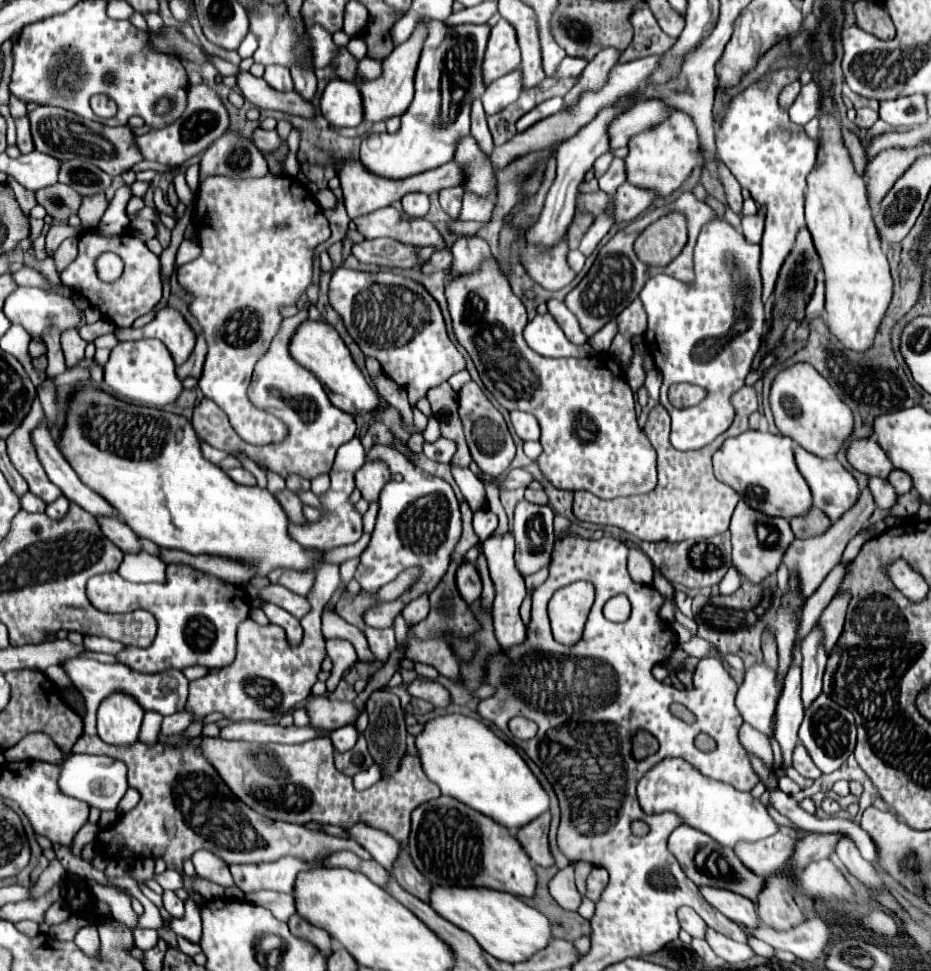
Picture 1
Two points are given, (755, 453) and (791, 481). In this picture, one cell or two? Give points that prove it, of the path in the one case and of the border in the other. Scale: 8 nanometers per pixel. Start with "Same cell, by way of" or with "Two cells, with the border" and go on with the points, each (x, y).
Same cell, by way of (772, 466)

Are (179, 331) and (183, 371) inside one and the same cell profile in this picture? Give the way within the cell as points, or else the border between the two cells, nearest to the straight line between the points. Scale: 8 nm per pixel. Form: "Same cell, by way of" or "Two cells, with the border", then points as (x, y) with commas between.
Two cells, with the border (177, 367), (188, 360), (193, 347), (195, 347), (197, 337)

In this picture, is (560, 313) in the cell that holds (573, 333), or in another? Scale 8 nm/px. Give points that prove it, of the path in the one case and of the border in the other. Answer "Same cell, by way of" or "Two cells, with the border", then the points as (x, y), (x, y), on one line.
Same cell, by way of (570, 321)

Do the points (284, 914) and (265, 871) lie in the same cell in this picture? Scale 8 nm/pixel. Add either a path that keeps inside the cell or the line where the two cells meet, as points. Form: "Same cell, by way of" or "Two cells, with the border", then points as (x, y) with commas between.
Two cells, with the border (245, 895), (253, 894), (262, 890), (271, 890), (274, 892), (281, 892), (284, 894), (293, 894)

